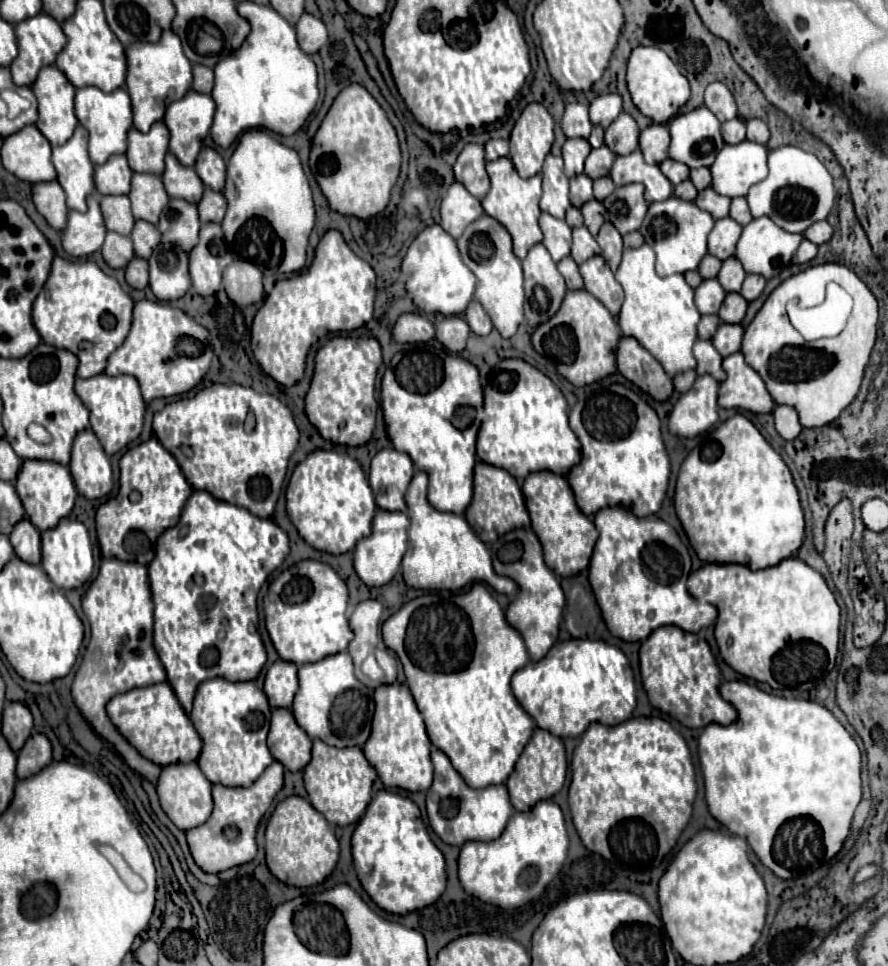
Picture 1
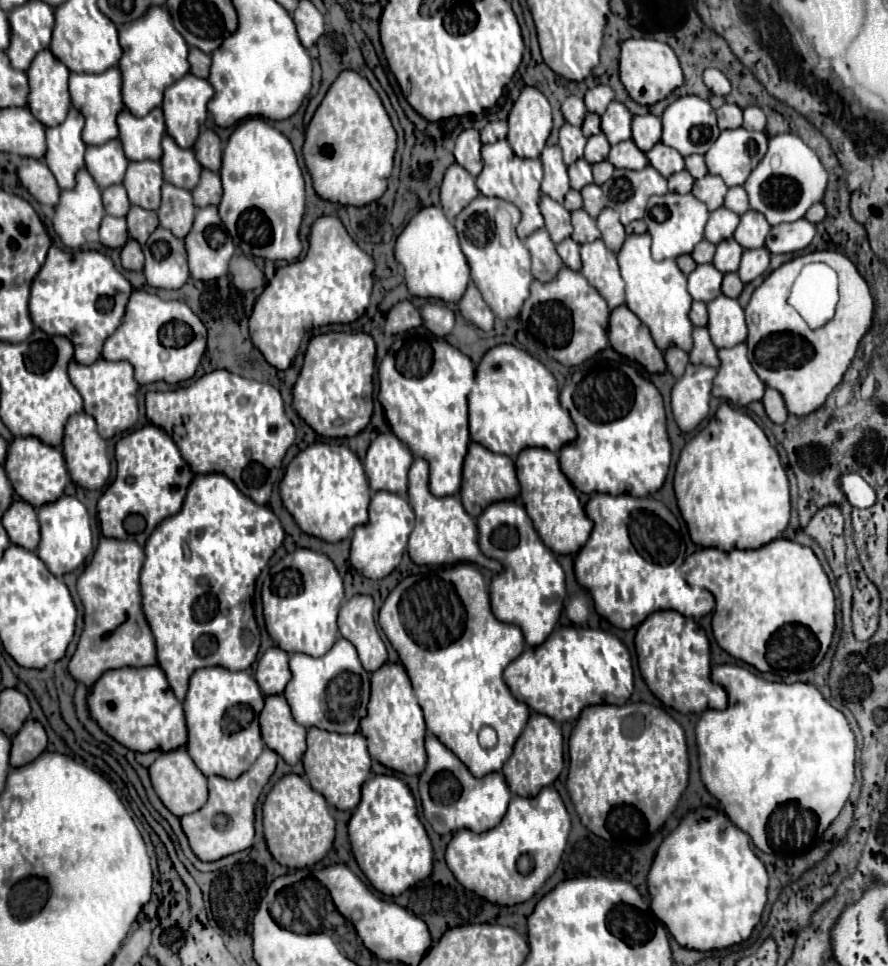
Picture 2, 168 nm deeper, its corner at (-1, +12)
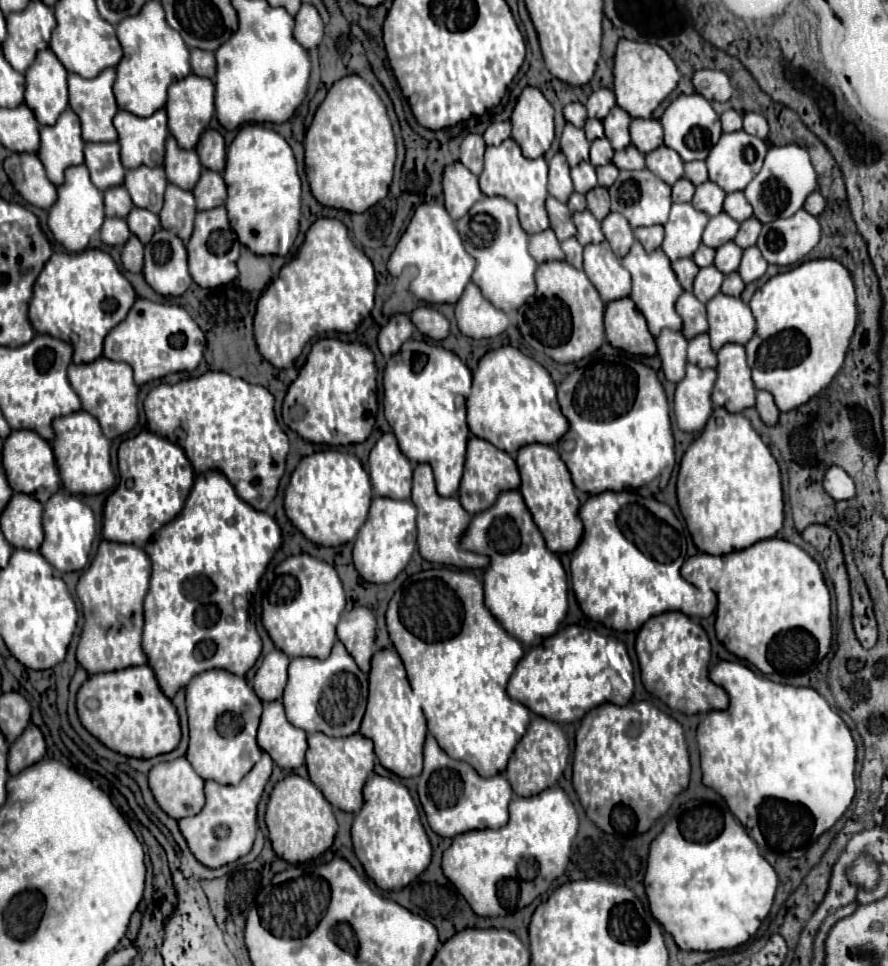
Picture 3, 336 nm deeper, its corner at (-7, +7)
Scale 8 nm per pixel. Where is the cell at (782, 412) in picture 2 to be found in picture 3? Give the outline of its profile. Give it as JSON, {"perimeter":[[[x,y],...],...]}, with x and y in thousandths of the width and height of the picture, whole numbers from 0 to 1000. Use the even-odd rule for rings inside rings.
{"perimeter":[[[854,405],[851,407],[851,425],[856,430],[856,434],[863,438],[863,440],[874,440],[876,438],[876,421],[872,417],[872,411],[865,407],[865,405]]]}

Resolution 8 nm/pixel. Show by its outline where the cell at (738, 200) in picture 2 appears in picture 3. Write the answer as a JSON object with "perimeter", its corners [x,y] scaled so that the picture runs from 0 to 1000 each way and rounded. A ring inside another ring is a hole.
{"perimeter":[[[836,198],[820,200],[818,206],[815,206],[815,214],[813,216],[815,216],[815,220],[824,223],[824,227],[829,227],[831,231],[836,231],[836,229],[847,225],[847,212],[840,208]]]}

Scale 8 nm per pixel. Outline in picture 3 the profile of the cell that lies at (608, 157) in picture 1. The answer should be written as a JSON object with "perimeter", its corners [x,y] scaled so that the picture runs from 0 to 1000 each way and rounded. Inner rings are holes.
{"perimeter":[[[682,142],[667,146],[667,150],[664,150],[664,167],[667,167],[669,173],[689,169],[689,160],[691,160],[691,154],[689,154],[689,150],[685,148]]]}

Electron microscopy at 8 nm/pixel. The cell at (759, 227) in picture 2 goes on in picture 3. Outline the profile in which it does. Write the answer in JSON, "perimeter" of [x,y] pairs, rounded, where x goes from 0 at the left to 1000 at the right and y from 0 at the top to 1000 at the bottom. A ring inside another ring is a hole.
{"perimeter":[[[851,225],[840,227],[840,229],[833,233],[833,239],[831,239],[827,252],[829,252],[831,256],[836,256],[836,258],[851,254],[851,247],[854,247],[854,243],[856,243],[856,235],[858,235],[858,231],[856,231]]]}

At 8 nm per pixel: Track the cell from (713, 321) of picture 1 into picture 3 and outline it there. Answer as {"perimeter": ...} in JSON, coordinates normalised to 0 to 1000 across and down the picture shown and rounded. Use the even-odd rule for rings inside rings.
{"perimeter":[[[770,301],[770,305],[766,305],[766,310],[761,310],[761,324],[770,330],[768,347],[773,351],[779,351],[779,349],[797,343],[795,316],[788,314],[777,301]]]}

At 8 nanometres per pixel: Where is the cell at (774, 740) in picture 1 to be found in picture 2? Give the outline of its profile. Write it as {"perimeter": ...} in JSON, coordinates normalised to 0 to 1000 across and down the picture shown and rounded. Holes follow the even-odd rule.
{"perimeter":[[[813,687],[803,689],[801,704],[811,708],[820,716],[820,733],[818,735],[795,735],[786,749],[784,749],[784,768],[786,768],[786,781],[788,781],[788,803],[797,820],[811,828],[815,834],[818,845],[838,861],[845,863],[847,872],[863,884],[869,884],[874,888],[892,888],[892,886],[905,886],[912,878],[917,878],[926,870],[926,861],[932,859],[932,855],[944,847],[946,839],[957,826],[959,812],[962,812],[962,778],[964,778],[964,766],[955,752],[953,741],[941,735],[928,720],[914,710],[914,708],[881,708],[881,706],[865,706],[858,698],[842,690],[829,689],[829,687]]]}

